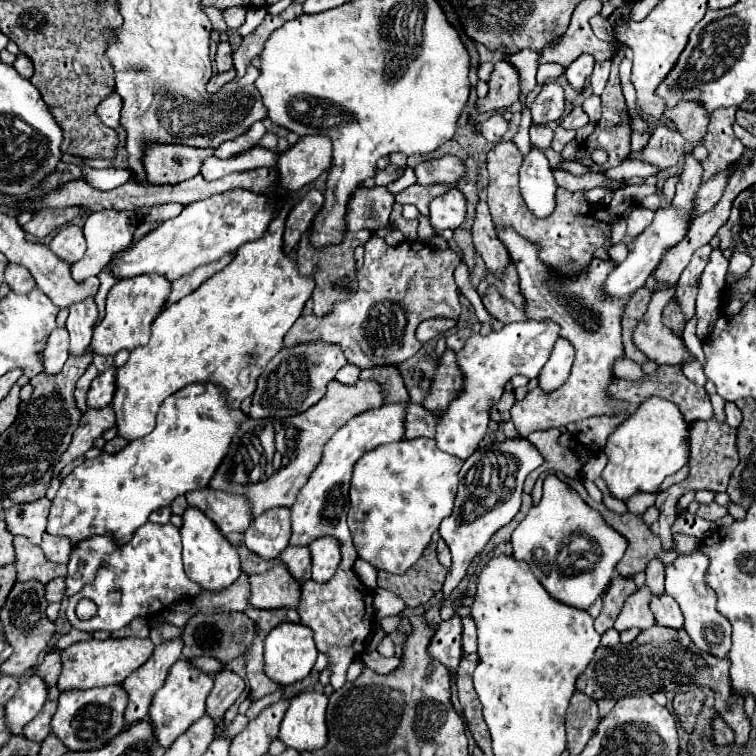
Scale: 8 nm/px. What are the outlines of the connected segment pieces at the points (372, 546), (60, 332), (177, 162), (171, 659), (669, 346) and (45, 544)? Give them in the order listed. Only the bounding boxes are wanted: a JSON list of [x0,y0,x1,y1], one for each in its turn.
[[347,438,463,574],[41,328,69,374],[145,144,213,184],[123,636,183,724],[635,286,695,364],[41,532,73,564]]

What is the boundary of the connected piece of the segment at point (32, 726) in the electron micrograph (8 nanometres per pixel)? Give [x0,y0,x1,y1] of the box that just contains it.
[23,700,57,742]

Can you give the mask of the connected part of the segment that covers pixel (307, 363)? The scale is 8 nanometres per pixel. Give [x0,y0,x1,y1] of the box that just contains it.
[249,342,347,420]

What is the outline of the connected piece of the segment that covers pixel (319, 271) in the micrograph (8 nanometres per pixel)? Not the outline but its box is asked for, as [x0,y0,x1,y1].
[297,230,371,316]

